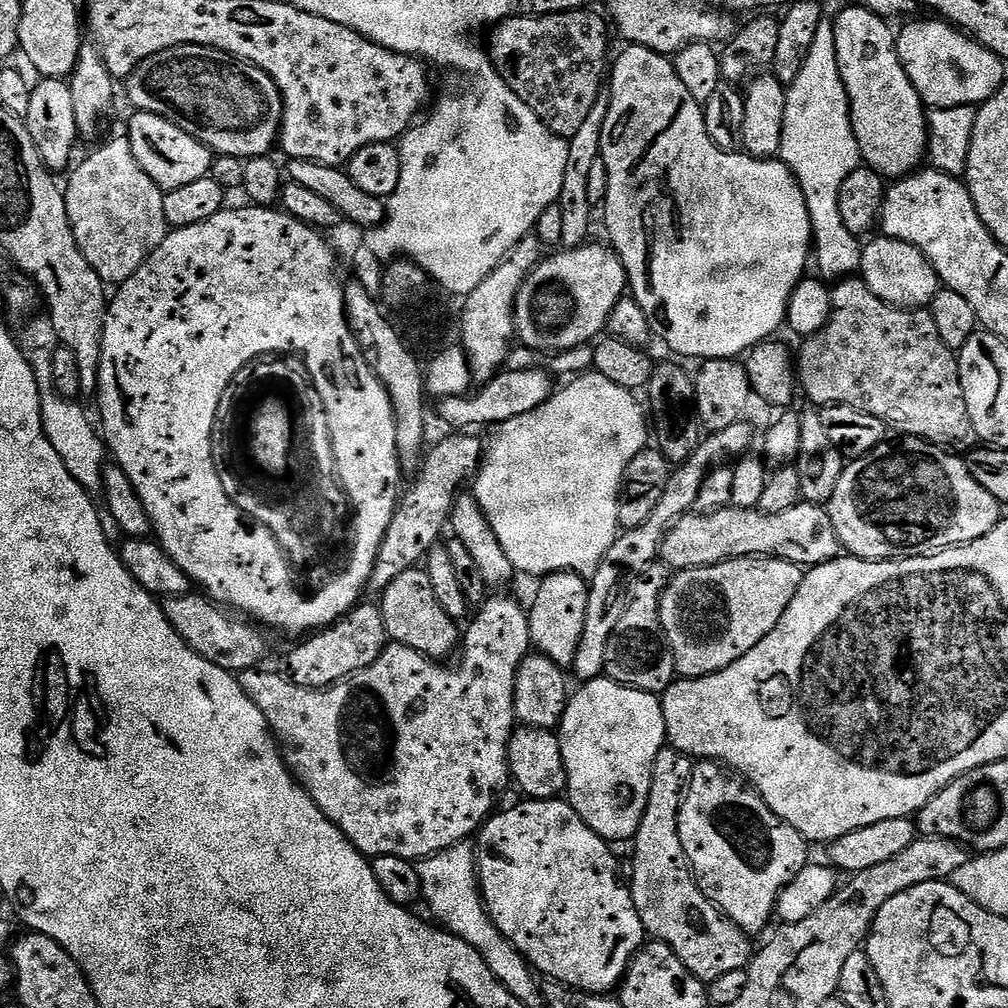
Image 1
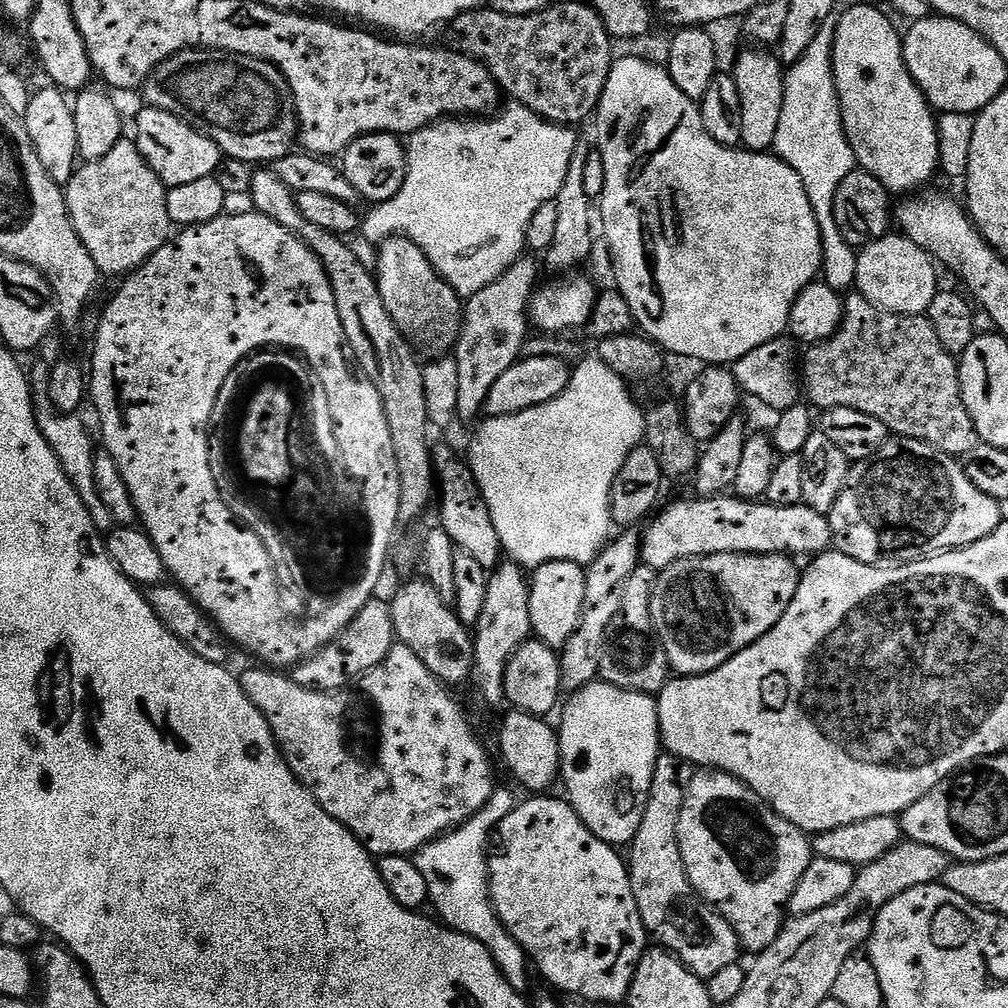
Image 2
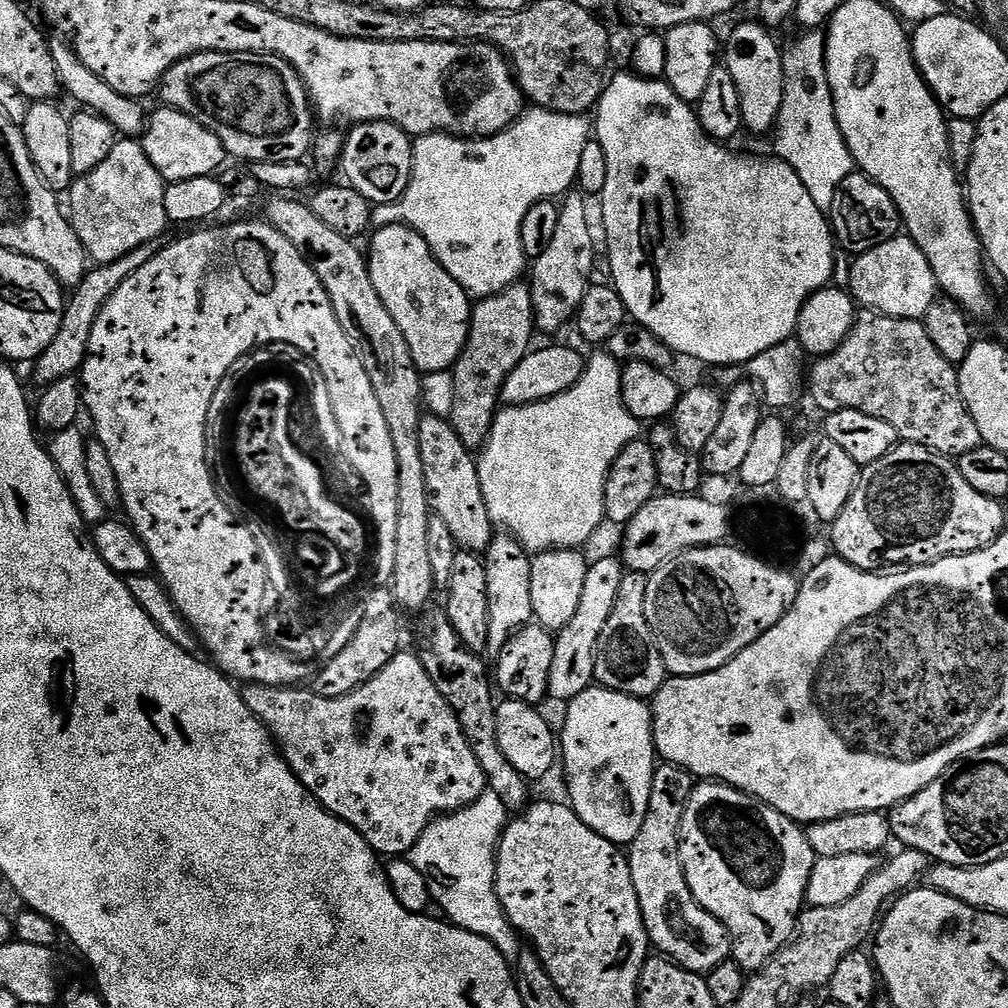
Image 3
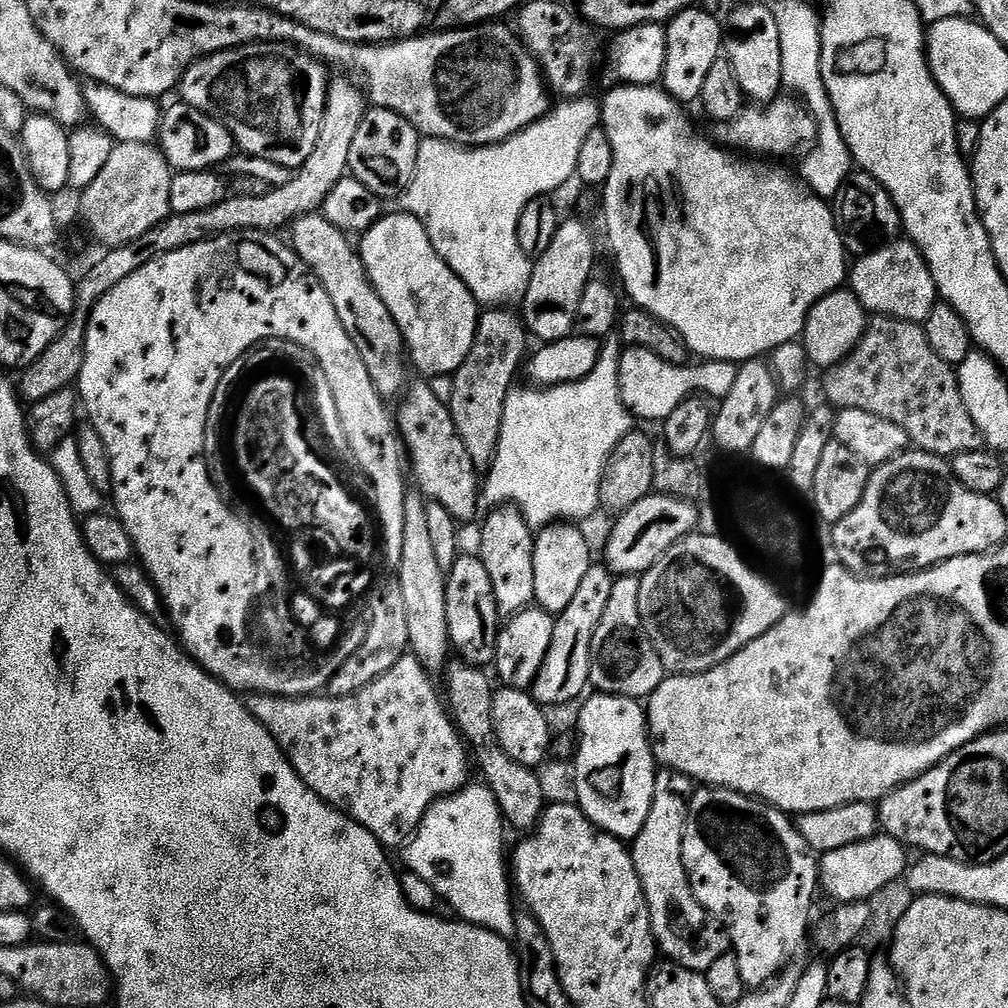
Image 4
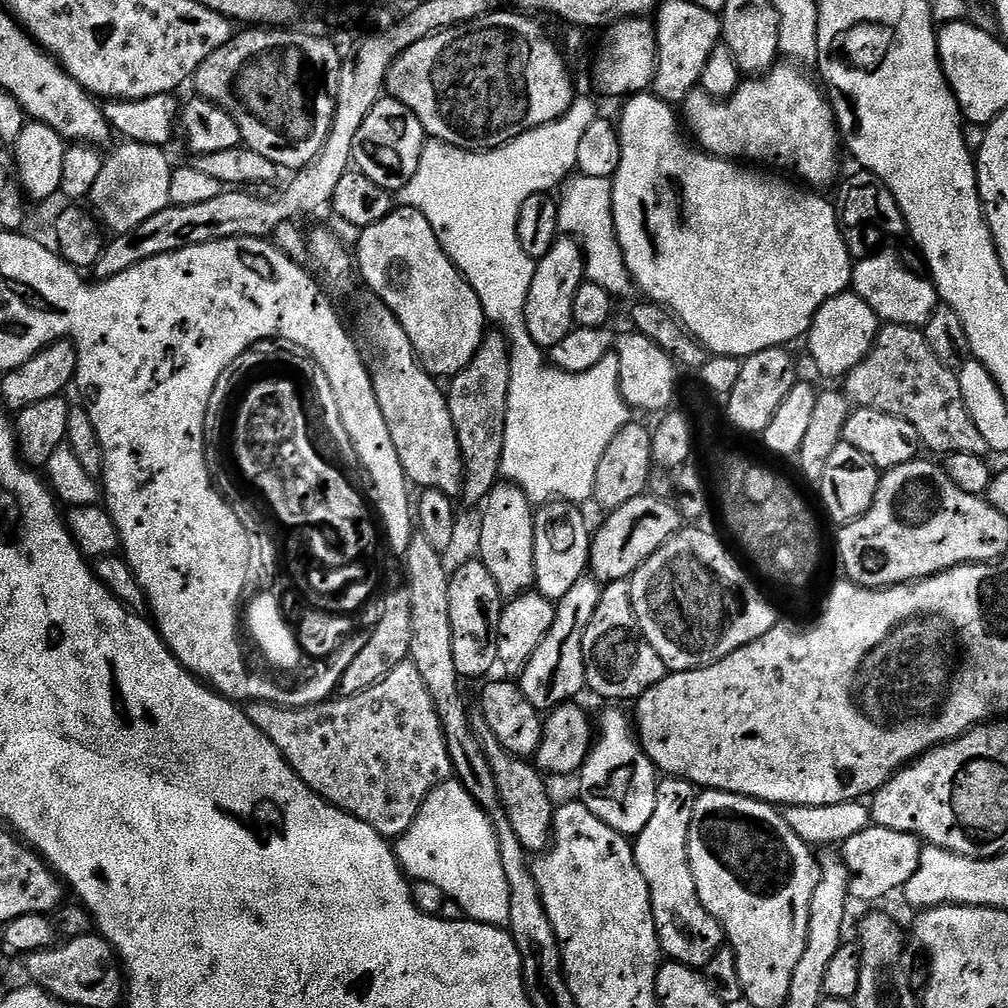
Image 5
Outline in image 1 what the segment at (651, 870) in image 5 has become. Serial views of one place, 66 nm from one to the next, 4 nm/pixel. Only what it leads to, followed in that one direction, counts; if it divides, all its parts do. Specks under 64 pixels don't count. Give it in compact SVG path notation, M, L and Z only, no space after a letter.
M666 746L654 758L652 767L652 785L646 798L646 810L642 814L642 822L638 826L632 848L632 901L638 910L638 918L642 918L645 933L652 940L660 940L682 958L682 962L699 980L705 982L718 978L722 974L730 974L730 970L745 970L752 962L754 947L749 933L743 932L733 924L720 909L715 908L704 897L702 890L696 885L692 869L688 867L686 850L682 850L680 837L680 803L684 801L684 793L688 780L692 776L693 757L680 752L677 748Z

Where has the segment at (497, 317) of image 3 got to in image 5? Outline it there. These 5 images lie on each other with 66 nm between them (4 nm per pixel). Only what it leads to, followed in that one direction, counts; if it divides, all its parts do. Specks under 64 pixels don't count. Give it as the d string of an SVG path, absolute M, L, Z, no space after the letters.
M492 330L485 335L484 340L478 346L474 358L462 371L452 377L447 398L450 406L450 418L454 418L454 430L458 434L458 446L460 457L464 463L464 491L462 500L468 504L483 505L488 499L490 490L501 479L500 463L502 462L502 450L504 449L504 427L506 426L506 406L510 394L510 354L508 353L508 340L503 332Z

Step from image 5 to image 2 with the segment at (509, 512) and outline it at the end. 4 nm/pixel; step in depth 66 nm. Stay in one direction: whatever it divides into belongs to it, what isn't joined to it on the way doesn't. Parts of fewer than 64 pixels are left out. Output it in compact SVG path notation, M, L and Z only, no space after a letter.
M501 562L491 569L486 586L486 602L482 605L482 618L478 618L478 622L474 625L476 645L474 680L480 683L481 694L490 703L501 703L504 700L506 666L514 650L522 646L522 642L529 640L532 635L529 577L521 565L515 562Z

